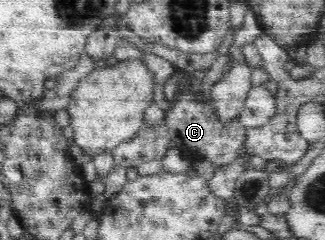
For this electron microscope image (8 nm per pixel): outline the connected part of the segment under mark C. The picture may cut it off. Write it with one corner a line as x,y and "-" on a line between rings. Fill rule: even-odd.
188,91
178,92
172,102
171,110
164,113
162,125
158,125
158,127
142,125
130,141
124,141
118,147
114,147
111,154
115,165
141,170
147,165
147,162
153,159
162,160
168,148
176,148
180,150
184,159
203,163
208,161
218,168
228,165
238,156
244,160
246,167
255,166
257,164
256,158
243,151
247,127
238,121
238,117
234,121
230,121
230,125
224,125
217,118
213,102
210,103
210,106
204,102
198,102
194,98
194,94

